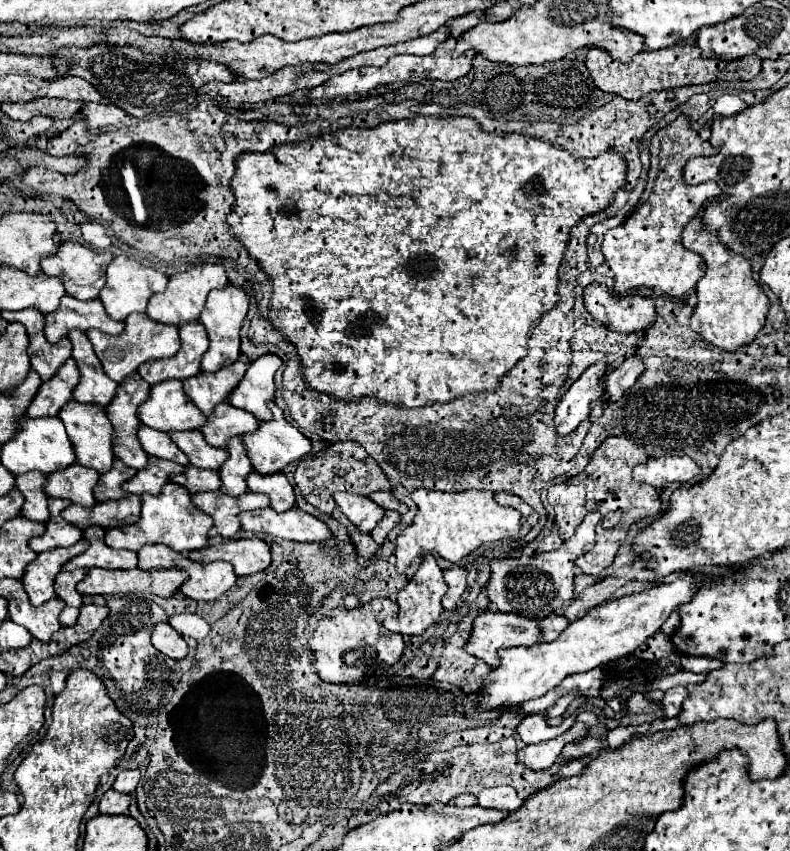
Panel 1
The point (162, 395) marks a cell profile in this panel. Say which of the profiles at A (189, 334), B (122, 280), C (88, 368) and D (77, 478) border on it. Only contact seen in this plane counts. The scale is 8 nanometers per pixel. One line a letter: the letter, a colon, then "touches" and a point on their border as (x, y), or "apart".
A: touches (167, 380)
B: apart
C: apart
D: apart

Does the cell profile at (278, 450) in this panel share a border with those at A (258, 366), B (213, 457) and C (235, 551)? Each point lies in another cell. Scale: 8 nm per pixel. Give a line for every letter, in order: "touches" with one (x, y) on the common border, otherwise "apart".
A: touches (270, 411)
B: apart
C: apart

